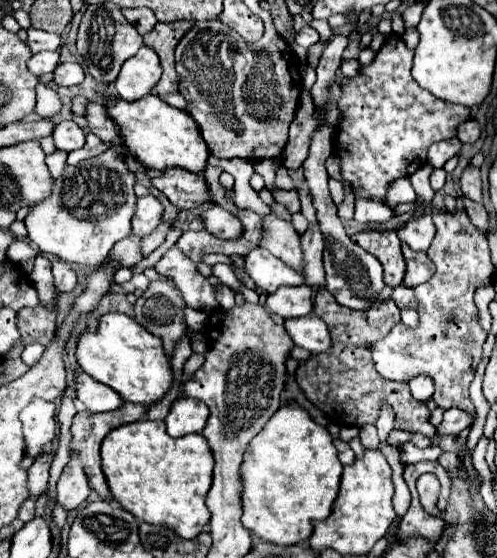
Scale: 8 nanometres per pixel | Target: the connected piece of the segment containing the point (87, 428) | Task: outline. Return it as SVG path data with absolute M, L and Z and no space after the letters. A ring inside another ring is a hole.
M124 402L122 410L114 410L110 414L90 414L90 412L80 412L74 416L74 422L72 422L72 442L70 442L70 452L76 452L82 466L84 466L84 472L86 472L86 478L90 482L90 486L98 492L98 496L104 500L104 502L110 502L112 494L108 490L108 484L106 484L106 476L102 472L102 460L100 460L100 444L104 440L104 436L118 428L118 426L124 426L124 424L130 424L130 422L138 422L144 418L144 412L146 412L146 406L138 406L138 404L128 404Z

